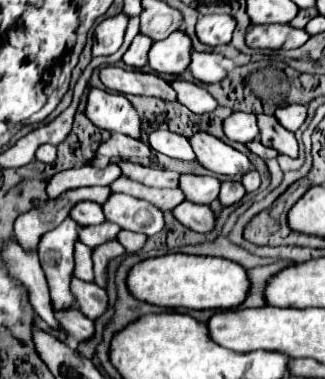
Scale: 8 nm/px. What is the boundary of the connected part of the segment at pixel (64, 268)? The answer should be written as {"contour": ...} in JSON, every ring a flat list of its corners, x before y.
{"contour":[[67,217,51,233,45,233,39,241,39,261,43,265,47,285,51,287,51,301,55,309,67,309,75,305,69,291,73,275,73,245,77,241,77,223]]}

